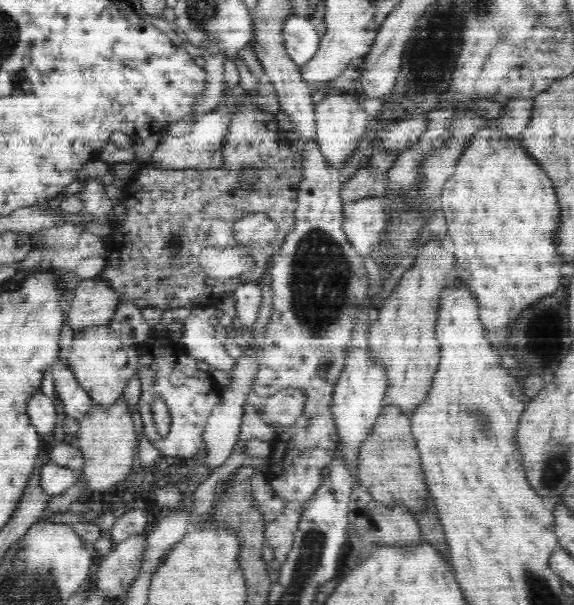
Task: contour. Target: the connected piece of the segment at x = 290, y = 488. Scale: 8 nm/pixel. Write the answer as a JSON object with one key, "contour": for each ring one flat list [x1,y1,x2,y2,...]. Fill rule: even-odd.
{"contour":[[313,136,304,142,303,179,299,184,295,222,287,237,279,242,279,248,274,252,271,261,271,289,273,290,272,313,266,325,264,347,262,348,261,369,253,381,252,399,267,399,276,392,286,388,299,390,307,396,303,415,289,427,272,446,266,473,269,485,275,495,285,502,285,509,276,517,276,521,266,524,265,543,273,547,274,559,282,564,294,545,298,521,301,519,307,501,314,497,318,487,323,483,321,469,328,466,337,448,333,412,334,390,343,374,345,357,347,357,348,341,351,329,355,325,357,311,365,293,364,258,343,231,343,207,340,189,343,184,342,172,331,167]]}

